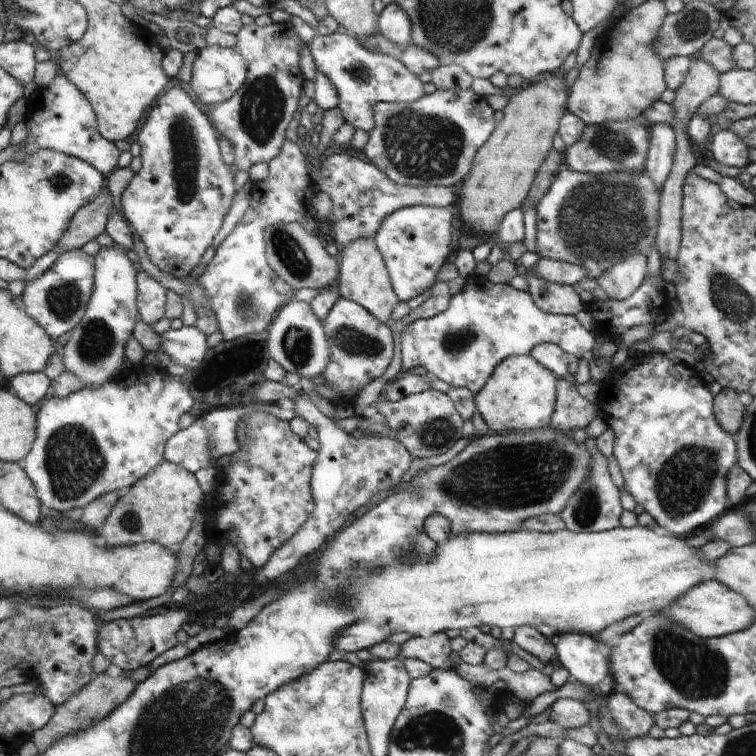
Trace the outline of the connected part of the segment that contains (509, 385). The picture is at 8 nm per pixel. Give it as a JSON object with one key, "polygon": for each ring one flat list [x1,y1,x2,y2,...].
{"polygon":[[531,355,509,357,495,368,483,391,476,394,475,410,480,412,494,434,547,428,555,410,556,380,555,374]]}

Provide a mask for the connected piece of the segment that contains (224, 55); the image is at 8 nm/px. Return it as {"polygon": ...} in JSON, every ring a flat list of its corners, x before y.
{"polygon":[[206,47,198,52,192,66,192,79,190,88,198,102,204,104,204,108,212,108,226,100,231,99,245,83,247,83,247,62,236,48]]}

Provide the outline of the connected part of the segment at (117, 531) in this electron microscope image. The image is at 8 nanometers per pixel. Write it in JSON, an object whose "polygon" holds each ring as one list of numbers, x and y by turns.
{"polygon":[[164,461,152,476,144,476,140,484,134,484,126,494,118,498,112,512,106,517,99,533,106,538,106,546,134,546,144,542,158,542,164,548,180,544,188,530,192,528,192,518,198,502,202,500,202,490,185,468]]}

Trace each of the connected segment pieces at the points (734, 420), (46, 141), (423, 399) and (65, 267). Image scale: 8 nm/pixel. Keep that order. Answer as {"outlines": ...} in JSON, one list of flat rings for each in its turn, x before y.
{"outlines":[[[722,388,719,394,713,396,714,416,722,430,735,435,740,430,742,416,744,416,744,404,740,402,740,396,732,388]],[[59,73,48,88,37,88,28,98,28,104,29,110,24,118,28,126,28,136,23,147,25,152,36,154,48,148,52,152,87,161,105,176,115,170,116,164,119,164,118,148,112,141,100,136,95,110,86,96,64,74]],[[431,388,400,401,380,400,370,404,370,408,386,418,392,438,414,458,444,454,462,438,464,420,454,402,446,394]],[[76,249,63,252,58,256,56,264,48,272,44,272,44,276,27,283,22,302,28,314,36,322,40,322,40,326,44,326,48,336,58,338,80,324,92,300,95,272,94,257,82,249]]]}

